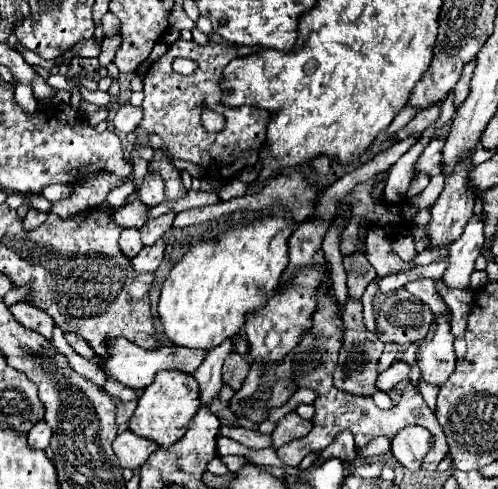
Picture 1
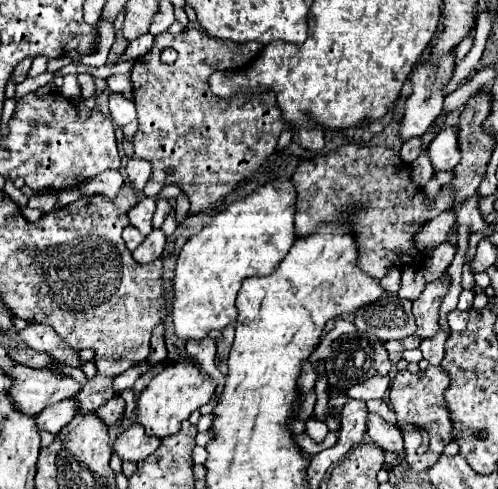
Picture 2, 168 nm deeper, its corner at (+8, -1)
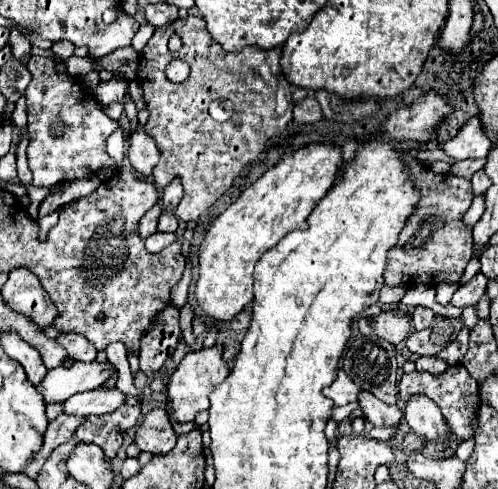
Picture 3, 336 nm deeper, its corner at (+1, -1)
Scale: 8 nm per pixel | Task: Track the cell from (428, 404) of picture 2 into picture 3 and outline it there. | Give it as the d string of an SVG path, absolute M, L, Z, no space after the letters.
M461 364L449 366L439 376L435 376L431 372L419 372L419 370L403 374L398 384L398 391L399 398L404 402L409 402L414 394L423 394L423 396L431 398L441 408L443 416L447 418L447 422L453 428L459 442L465 442L465 440L473 438L473 420L477 416L477 408L481 404L481 398L479 398L477 382L469 376L469 372Z

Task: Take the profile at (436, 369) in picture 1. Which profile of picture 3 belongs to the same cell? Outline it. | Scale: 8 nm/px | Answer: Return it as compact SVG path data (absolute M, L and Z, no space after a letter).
M417 306L413 310L413 326L415 330L425 330L431 326L431 322L435 320L435 312L431 308L425 308L425 306Z

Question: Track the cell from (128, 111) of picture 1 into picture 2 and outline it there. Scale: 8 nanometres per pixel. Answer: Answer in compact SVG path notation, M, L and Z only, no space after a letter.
M112 92L110 94L110 114L112 114L112 120L122 128L122 126L126 126L128 122L132 122L136 118L134 102L126 100L122 94Z

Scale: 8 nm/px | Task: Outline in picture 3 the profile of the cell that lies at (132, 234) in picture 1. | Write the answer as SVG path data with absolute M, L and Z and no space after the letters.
M155 204L141 220L139 220L139 236L145 240L149 238L155 230L157 230L157 216L161 216L163 208L159 204Z

